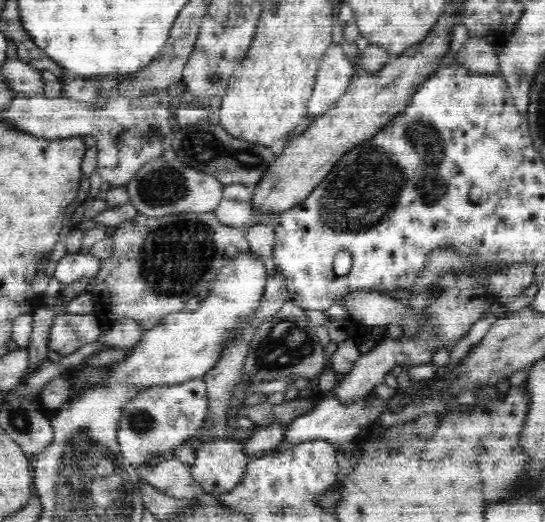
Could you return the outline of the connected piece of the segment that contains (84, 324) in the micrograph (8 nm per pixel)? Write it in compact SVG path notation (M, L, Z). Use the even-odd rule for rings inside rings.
M65 313L55 317L51 325L49 351L53 350L62 356L77 351L79 347L93 343L103 332L102 324L94 313L79 315Z

